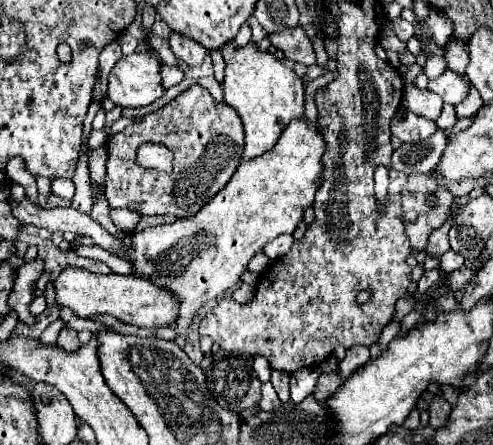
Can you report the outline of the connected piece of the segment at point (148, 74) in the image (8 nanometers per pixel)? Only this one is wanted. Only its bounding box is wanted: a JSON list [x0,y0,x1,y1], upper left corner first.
[107,51,165,107]

